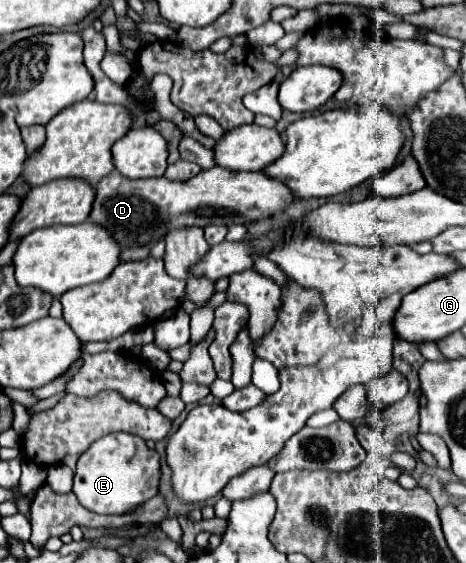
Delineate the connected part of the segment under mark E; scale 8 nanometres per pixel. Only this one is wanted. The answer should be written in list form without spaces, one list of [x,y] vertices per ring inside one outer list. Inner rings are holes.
[[[128,433],[106,435],[92,443],[88,451],[78,457],[74,475],[74,493],[78,501],[100,515],[126,515],[136,511],[142,503],[158,495],[160,487],[160,455],[148,449],[144,439]]]

